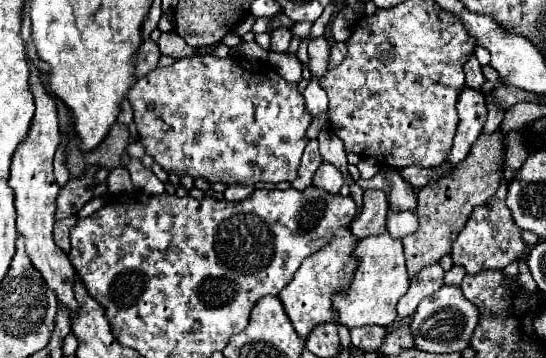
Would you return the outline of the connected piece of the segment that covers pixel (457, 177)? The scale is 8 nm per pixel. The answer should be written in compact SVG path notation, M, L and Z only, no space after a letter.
M496 130L492 134L480 134L480 138L474 142L474 148L470 150L470 156L462 164L458 164L458 168L450 176L434 184L428 184L418 192L416 214L418 214L420 226L414 234L402 240L410 276L414 276L420 268L434 264L444 254L448 254L458 232L464 228L466 220L470 218L472 210L496 194L502 180L504 148L506 144L504 144L502 130Z

